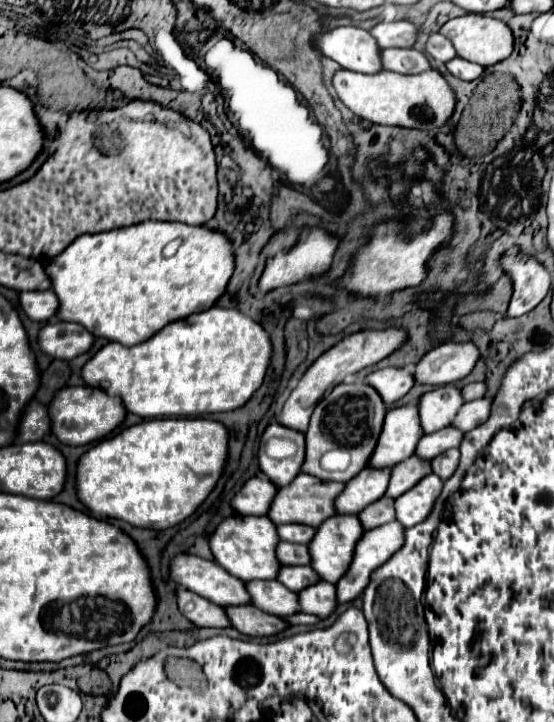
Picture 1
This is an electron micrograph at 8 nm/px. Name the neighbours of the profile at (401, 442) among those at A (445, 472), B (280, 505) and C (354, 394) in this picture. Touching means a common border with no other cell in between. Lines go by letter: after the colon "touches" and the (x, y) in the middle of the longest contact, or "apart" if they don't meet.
A: apart
B: apart
C: touches (376, 439)

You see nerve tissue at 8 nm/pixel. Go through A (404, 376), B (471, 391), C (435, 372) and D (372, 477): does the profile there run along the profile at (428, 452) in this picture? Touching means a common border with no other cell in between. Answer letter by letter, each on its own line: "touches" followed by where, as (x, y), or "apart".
A: apart
B: apart
C: apart
D: apart

